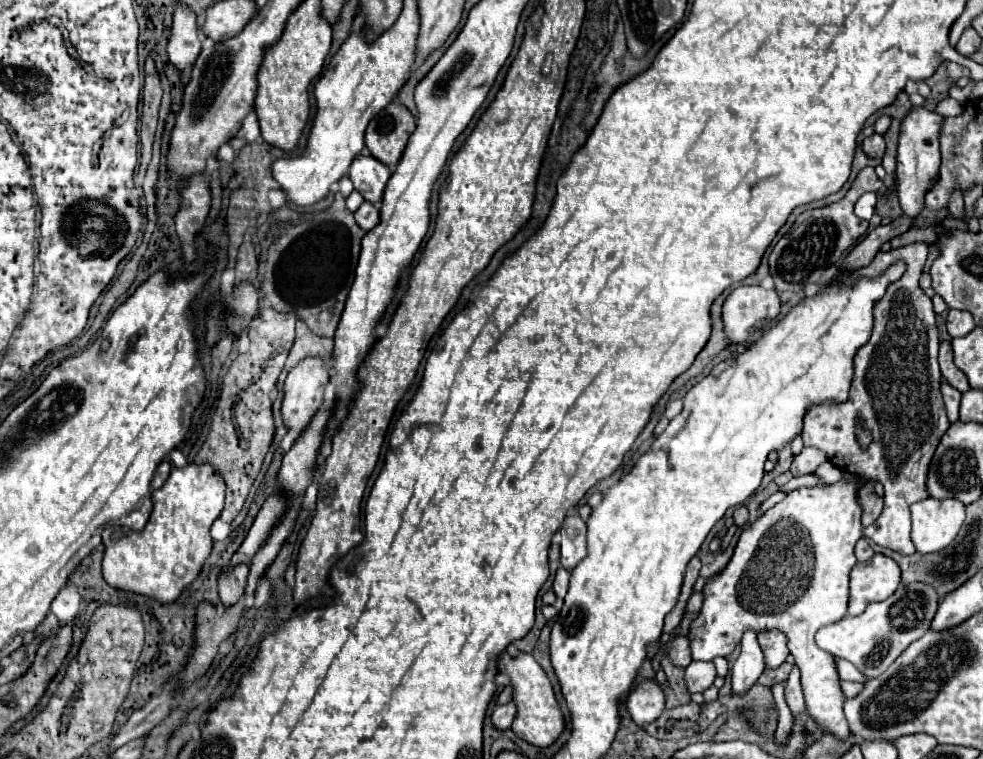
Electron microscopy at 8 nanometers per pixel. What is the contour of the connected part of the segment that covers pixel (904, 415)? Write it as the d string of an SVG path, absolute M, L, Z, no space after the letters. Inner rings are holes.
M924 243L906 245L902 249L892 249L888 253L880 251L868 267L860 269L858 273L854 273L852 279L848 279L848 283L852 285L856 277L872 277L878 271L884 271L896 259L904 259L908 265L906 273L886 289L886 295L882 297L882 301L878 301L878 307L874 307L874 331L870 341L854 357L854 385L850 387L848 401L842 405L820 405L810 409L810 413L806 413L804 417L804 431L802 431L804 447L816 447L824 451L828 461L840 467L842 471L858 473L858 475L864 475L866 479L880 481L884 485L884 511L874 525L864 529L864 537L900 555L914 553L914 545L910 541L910 505L928 497L928 491L926 491L928 465L942 435L950 427L944 401L940 395L942 375L938 367L940 341L938 341L938 329L936 329L936 313L932 309L932 301L924 295L924 291L918 285L918 279L926 263L926 255L928 255L928 245ZM856 421L866 425L866 429L870 429L874 435L874 441L868 449L862 449L856 441L856 433L854 433Z

